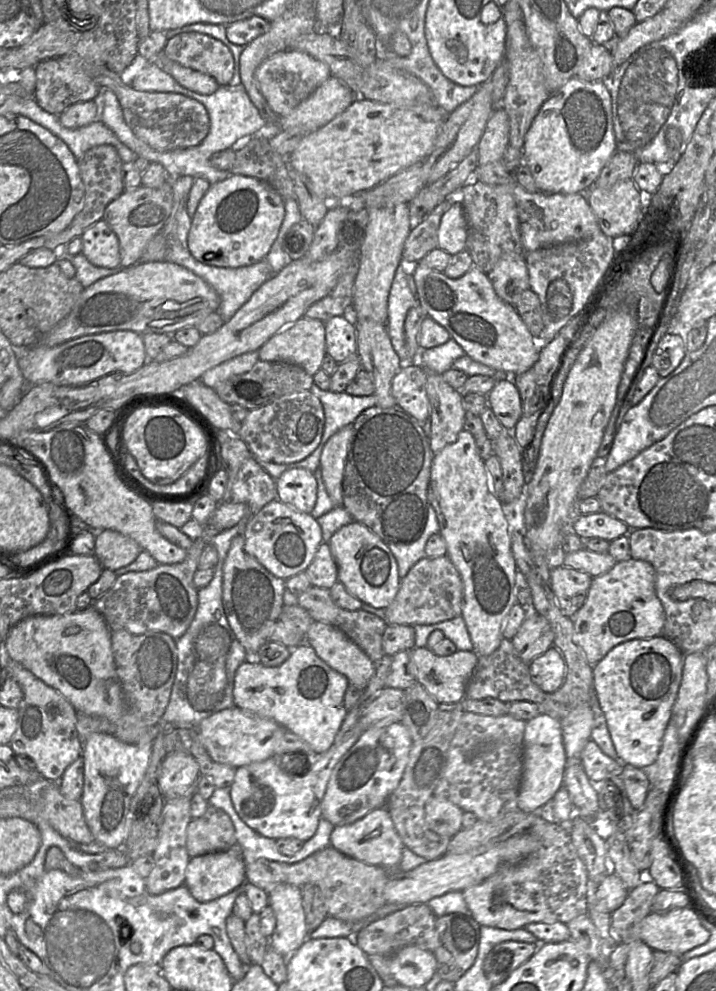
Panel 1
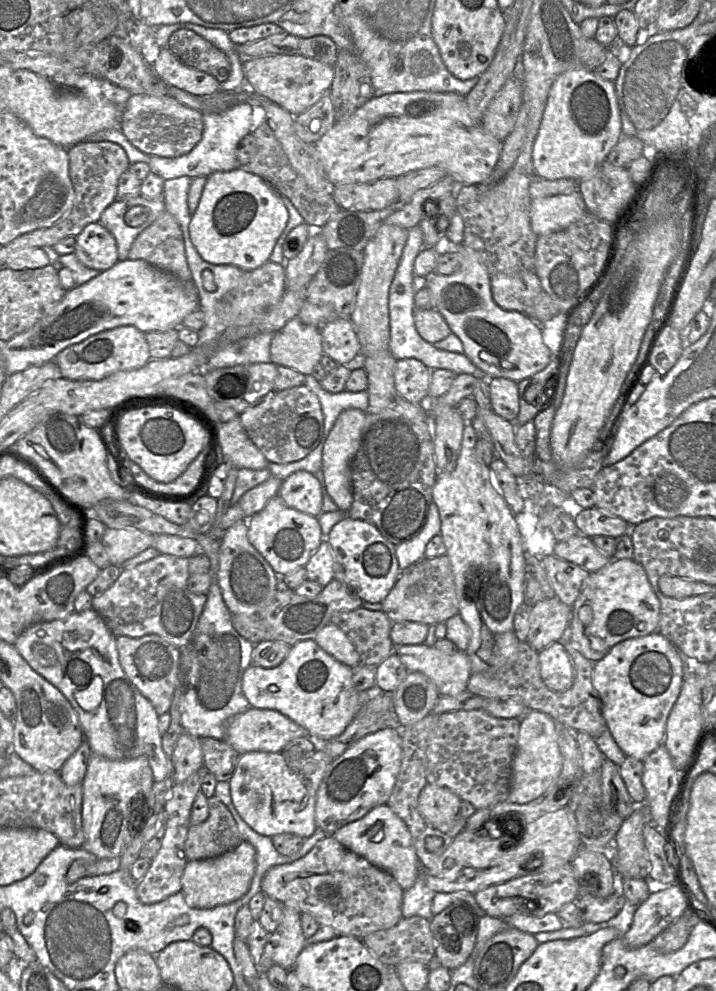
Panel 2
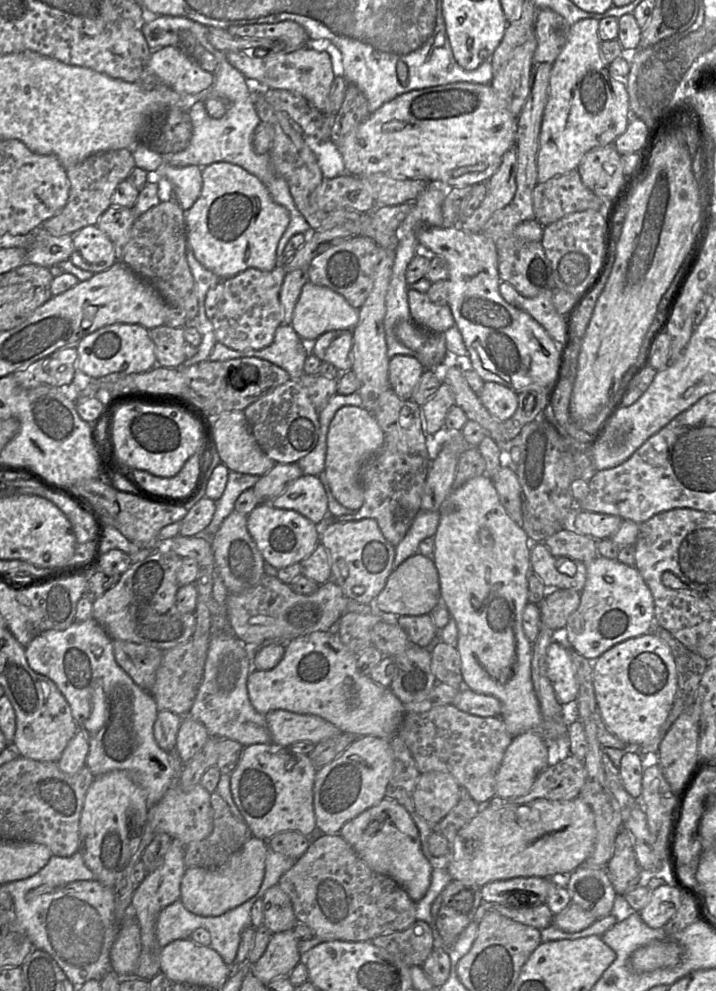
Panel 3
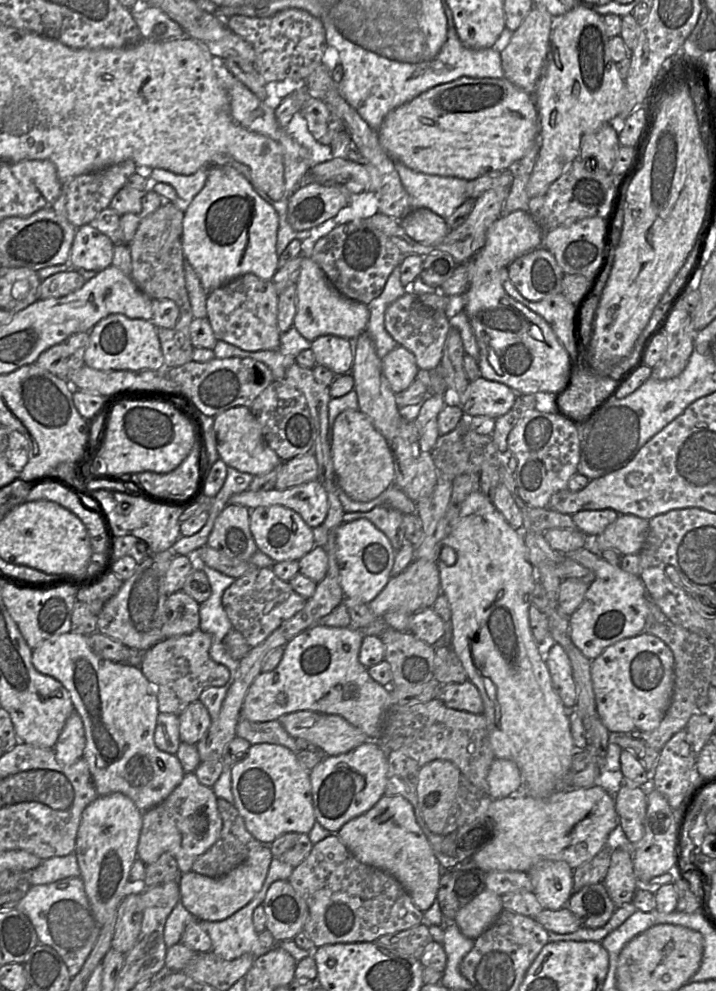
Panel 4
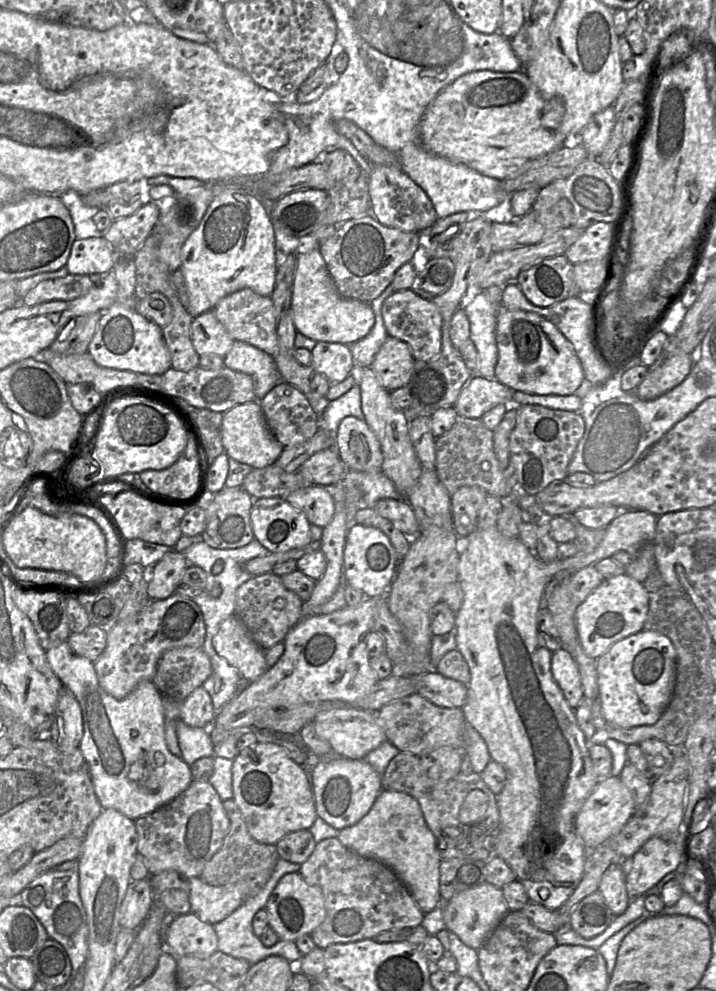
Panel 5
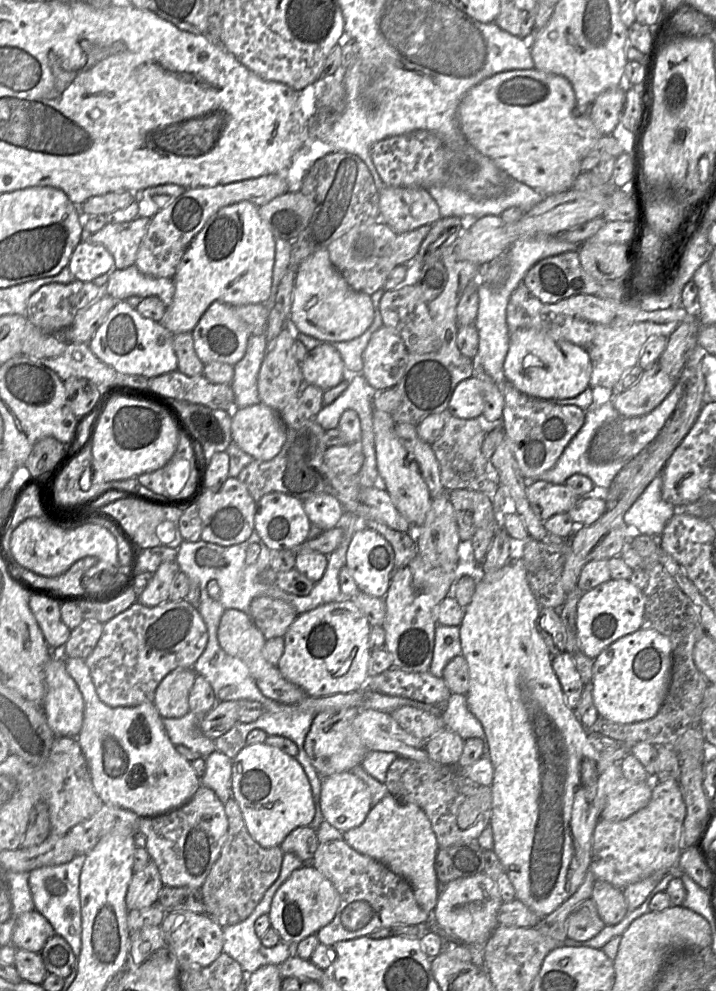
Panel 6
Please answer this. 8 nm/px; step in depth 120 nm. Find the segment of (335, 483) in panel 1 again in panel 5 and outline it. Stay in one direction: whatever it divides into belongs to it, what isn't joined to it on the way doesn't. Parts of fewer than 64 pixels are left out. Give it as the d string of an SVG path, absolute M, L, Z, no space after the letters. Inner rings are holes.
M343 418L335 437L335 449L348 470L382 472L381 446L365 420Z

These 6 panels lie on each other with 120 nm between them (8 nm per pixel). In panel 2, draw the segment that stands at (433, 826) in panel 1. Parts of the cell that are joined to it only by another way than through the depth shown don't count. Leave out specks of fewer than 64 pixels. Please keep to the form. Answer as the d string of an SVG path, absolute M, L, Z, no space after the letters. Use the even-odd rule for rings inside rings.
M427 783L418 800L420 814L433 824L451 822L460 814L461 799L446 787Z

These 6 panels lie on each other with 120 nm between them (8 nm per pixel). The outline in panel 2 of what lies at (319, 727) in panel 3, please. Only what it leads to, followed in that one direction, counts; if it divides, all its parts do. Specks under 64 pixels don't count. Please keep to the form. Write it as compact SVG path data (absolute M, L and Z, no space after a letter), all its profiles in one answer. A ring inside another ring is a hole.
M248 708L228 723L224 741L239 754L252 751L282 752L295 738L309 736L308 731L282 713L271 709Z

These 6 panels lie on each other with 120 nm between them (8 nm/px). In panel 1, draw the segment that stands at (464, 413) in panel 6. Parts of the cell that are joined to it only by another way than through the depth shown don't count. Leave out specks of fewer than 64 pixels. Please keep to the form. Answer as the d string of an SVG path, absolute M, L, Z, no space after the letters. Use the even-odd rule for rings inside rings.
M507 380L497 381L488 394L488 405L506 429L514 428L515 431L523 411L521 396L514 383Z

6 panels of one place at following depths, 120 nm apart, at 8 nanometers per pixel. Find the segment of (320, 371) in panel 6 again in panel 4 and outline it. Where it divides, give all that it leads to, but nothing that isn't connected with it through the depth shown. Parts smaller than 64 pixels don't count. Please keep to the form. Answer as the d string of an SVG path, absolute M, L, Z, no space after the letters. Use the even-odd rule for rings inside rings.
M323 335L312 341L310 348L316 365L330 369L336 376L348 373L354 360L354 341L335 335Z

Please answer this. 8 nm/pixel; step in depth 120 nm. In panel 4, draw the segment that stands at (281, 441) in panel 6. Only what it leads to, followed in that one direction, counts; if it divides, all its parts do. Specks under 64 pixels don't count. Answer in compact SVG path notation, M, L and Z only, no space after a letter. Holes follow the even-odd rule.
M237 406L214 417L213 424L219 458L228 466L254 476L266 474L282 463L266 443L262 429L251 409Z

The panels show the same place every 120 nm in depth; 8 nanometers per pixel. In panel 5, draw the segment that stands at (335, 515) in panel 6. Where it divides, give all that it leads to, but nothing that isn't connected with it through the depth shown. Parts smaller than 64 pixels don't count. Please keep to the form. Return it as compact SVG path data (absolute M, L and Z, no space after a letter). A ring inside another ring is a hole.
M310 485L291 492L284 498L302 511L311 525L326 527L335 512L334 498L330 489L320 485Z

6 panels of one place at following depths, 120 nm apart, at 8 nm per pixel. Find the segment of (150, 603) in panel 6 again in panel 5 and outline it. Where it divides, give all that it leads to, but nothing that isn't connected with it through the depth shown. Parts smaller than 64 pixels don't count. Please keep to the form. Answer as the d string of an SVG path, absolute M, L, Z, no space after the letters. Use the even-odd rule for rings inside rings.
M174 549L165 555L154 565L149 575L148 595L151 600L163 600L175 593L175 590L189 566L185 555Z

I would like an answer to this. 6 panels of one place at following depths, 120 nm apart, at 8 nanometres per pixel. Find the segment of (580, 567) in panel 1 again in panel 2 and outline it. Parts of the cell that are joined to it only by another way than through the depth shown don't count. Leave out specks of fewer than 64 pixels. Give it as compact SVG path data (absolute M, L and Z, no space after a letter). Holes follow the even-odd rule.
M582 534L557 541L553 555L572 562L589 573L598 571L612 560L596 547L590 537Z

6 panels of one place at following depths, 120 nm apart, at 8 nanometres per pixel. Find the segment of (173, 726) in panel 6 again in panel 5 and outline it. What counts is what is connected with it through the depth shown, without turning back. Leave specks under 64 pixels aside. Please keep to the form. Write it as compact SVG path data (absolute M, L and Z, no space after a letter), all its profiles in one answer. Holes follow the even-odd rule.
M177 719L176 734L181 758L189 766L199 758L214 756L214 745L209 735L209 727L191 727Z

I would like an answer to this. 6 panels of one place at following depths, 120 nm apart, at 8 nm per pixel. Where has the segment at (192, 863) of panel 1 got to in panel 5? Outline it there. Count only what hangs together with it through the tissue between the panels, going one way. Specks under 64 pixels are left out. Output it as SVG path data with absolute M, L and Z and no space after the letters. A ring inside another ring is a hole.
M199 877L189 879L191 912L201 921L216 924L246 900L246 882L214 886Z

